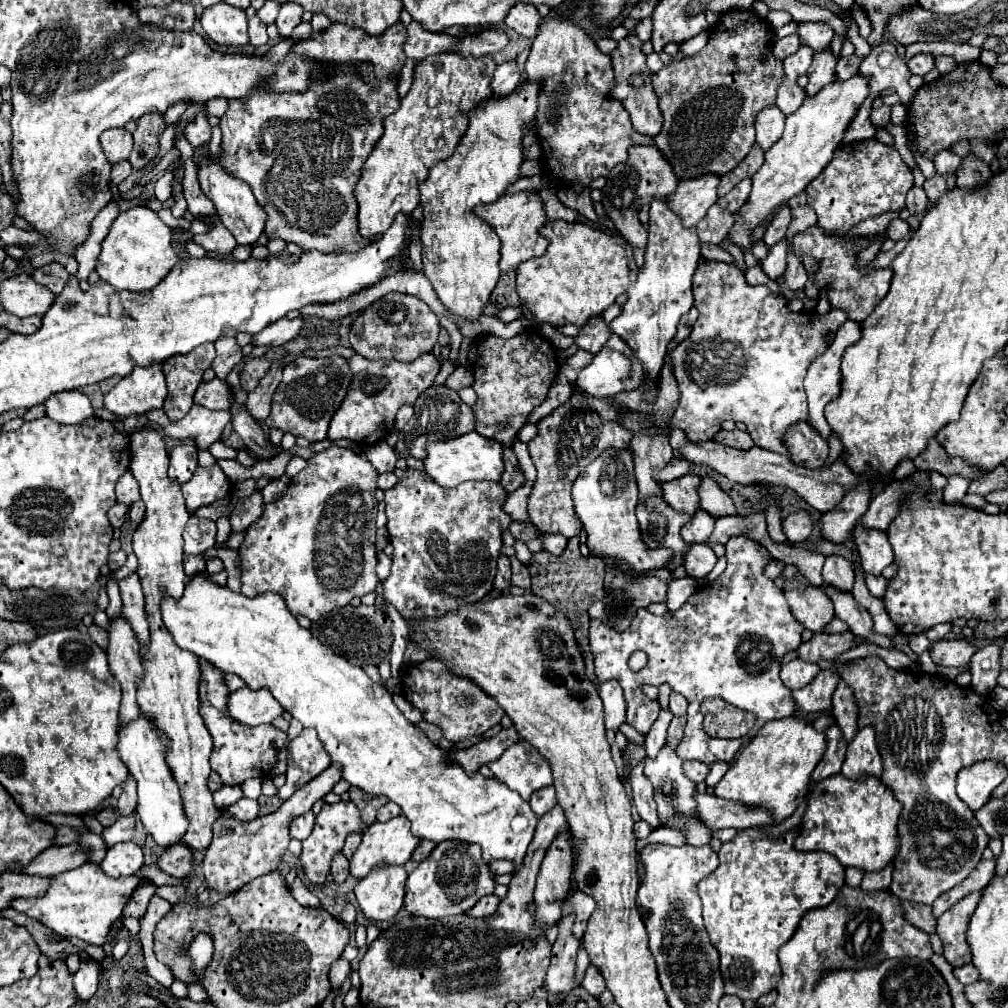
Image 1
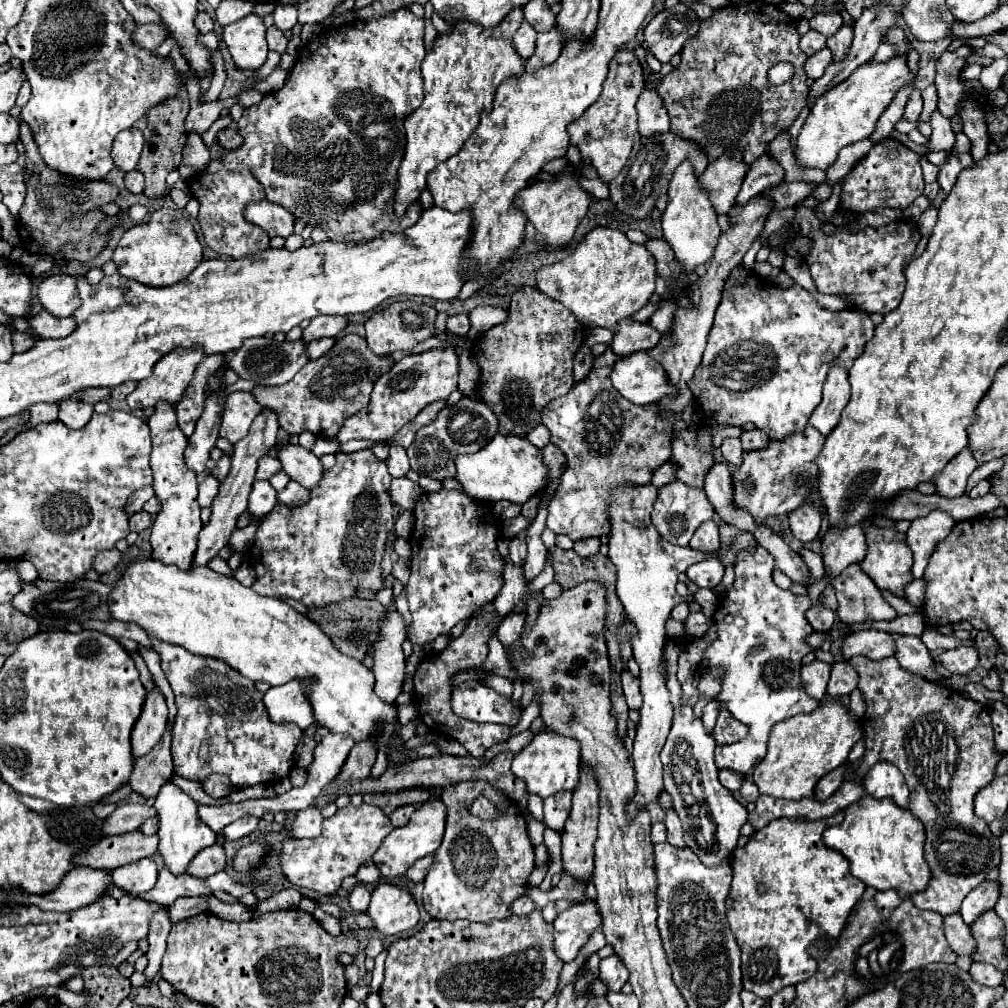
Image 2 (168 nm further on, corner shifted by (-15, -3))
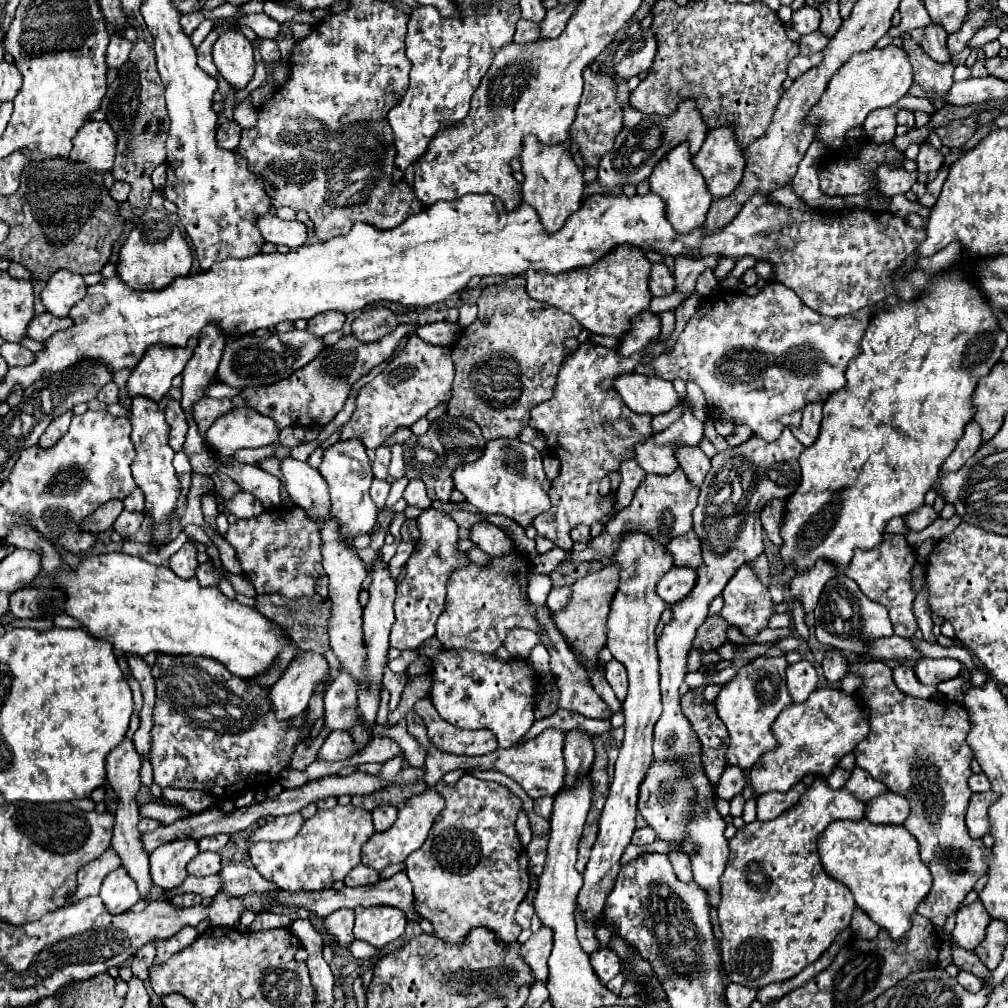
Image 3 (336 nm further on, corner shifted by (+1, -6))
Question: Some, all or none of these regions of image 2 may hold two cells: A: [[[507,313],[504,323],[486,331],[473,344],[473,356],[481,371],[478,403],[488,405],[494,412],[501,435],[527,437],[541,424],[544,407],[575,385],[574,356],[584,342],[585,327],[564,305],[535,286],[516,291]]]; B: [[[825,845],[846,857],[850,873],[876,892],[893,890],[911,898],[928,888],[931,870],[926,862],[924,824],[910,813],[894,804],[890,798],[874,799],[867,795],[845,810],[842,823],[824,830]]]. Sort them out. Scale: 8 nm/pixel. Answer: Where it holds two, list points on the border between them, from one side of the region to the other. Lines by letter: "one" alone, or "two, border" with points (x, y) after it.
A: one
B: one

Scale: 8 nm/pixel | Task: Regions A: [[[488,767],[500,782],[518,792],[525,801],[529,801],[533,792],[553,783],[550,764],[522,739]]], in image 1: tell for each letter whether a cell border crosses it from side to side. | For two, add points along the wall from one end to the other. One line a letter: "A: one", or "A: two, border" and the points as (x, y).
A: one

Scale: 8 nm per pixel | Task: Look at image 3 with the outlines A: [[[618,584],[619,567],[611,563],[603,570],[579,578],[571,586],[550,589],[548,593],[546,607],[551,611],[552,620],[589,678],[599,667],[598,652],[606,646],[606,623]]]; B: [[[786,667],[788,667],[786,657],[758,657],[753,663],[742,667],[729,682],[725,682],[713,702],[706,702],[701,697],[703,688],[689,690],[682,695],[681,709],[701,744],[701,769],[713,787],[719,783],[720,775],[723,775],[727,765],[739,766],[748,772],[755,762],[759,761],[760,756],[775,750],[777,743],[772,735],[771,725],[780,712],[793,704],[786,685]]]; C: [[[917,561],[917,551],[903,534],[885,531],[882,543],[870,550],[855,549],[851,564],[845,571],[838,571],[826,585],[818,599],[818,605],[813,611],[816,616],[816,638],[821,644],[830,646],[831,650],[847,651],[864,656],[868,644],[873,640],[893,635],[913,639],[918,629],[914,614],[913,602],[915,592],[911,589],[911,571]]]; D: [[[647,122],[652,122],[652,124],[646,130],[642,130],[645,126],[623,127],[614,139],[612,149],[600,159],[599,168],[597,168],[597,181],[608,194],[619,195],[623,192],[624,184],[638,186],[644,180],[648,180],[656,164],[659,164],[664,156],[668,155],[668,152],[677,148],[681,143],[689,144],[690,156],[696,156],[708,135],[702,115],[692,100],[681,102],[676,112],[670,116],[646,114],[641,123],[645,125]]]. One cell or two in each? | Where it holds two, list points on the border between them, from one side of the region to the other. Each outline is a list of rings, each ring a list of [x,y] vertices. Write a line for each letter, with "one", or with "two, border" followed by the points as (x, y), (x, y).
A: two, border (570, 586), (570, 596), (566, 603), (559, 609), (551, 612)
B: two, border (713, 702), (715, 711), (728, 733), (727, 748), (724, 754), (727, 764)
C: two, border (842, 572), (870, 599), (880, 603), (887, 609), (894, 634)
D: one

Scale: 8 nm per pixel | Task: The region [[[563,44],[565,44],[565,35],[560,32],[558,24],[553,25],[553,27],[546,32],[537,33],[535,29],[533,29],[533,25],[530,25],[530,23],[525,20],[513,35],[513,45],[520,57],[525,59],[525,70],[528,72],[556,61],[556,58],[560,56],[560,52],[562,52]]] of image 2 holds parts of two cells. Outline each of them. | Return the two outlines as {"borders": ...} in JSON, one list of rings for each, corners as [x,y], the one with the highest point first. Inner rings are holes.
{"borders":[[[[526,20],[523,21],[513,35],[513,45],[520,57],[525,60],[532,57],[532,54],[535,53],[536,42],[537,32],[533,29],[533,25],[530,25]]],[[[558,24],[553,25],[548,31],[537,33],[535,53],[525,60],[525,70],[531,72],[540,66],[556,61],[565,44],[565,35],[560,32]]]]}

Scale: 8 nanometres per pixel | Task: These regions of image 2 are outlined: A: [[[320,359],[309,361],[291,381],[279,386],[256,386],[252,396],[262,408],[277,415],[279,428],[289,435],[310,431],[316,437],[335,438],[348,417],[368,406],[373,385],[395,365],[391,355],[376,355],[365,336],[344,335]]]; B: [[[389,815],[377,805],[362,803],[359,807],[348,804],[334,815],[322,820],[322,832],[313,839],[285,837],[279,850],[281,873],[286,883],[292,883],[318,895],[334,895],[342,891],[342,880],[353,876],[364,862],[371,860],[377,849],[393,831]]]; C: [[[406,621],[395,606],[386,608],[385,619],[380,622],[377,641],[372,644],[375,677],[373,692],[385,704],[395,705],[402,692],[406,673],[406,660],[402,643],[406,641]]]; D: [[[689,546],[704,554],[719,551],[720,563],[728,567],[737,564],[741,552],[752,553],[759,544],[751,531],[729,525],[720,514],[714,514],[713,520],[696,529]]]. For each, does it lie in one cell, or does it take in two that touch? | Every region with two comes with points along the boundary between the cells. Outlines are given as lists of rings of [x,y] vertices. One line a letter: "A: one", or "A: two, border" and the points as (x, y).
A: one
B: one
C: one
D: two, border (713, 519), (719, 530), (719, 550)

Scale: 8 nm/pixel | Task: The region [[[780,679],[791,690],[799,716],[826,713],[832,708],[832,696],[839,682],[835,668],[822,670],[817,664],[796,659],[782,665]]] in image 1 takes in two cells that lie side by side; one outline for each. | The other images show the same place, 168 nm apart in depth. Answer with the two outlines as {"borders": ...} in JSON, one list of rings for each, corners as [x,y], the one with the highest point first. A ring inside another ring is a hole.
{"borders":[[[[800,659],[791,660],[788,664],[782,665],[780,679],[789,690],[805,688],[817,677],[822,669],[812,662],[801,661]]],[[[835,668],[821,670],[805,688],[791,691],[797,714],[805,716],[815,714],[815,712],[826,713],[832,708],[832,696],[837,689],[838,682],[839,675]]]]}

